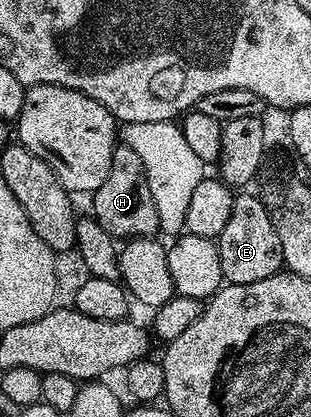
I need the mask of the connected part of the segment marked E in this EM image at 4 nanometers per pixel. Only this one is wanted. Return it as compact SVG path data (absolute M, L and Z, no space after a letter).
M242 191L235 196L232 215L228 215L224 231L220 231L216 238L223 278L232 285L256 283L256 279L268 279L268 275L276 275L284 269L280 235L270 218L270 210L261 196L246 192L250 191Z

